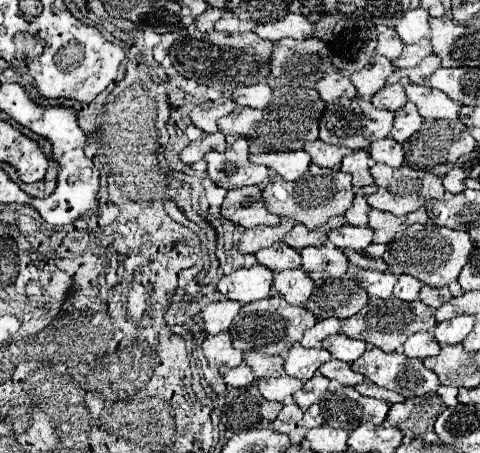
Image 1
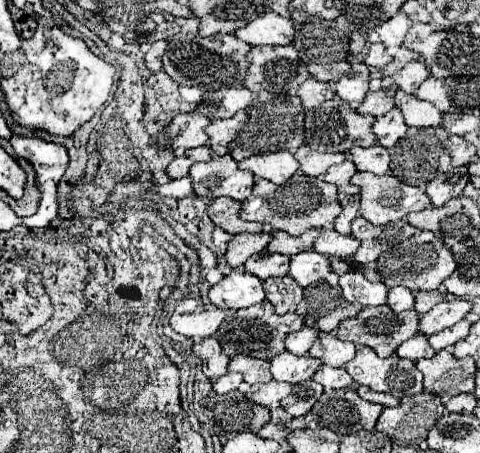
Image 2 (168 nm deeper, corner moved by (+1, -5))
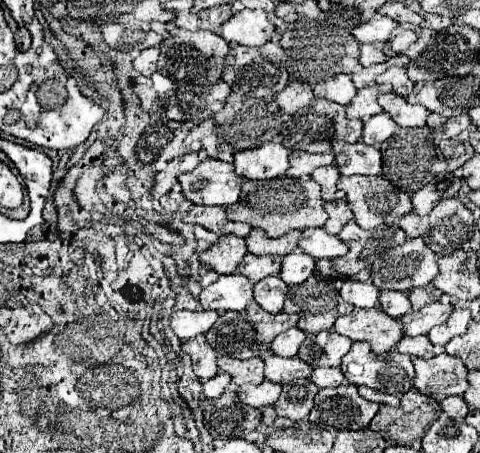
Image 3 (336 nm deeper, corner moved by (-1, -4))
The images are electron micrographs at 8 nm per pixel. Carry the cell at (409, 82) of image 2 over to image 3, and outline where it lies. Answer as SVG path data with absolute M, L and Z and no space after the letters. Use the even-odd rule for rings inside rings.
M397 66L387 68L387 72L383 72L383 74L379 76L379 82L383 82L383 84L389 82L389 84L393 86L393 92L399 94L399 96L409 96L409 94L413 92L413 86L415 86L415 84L409 80L405 68L397 68Z

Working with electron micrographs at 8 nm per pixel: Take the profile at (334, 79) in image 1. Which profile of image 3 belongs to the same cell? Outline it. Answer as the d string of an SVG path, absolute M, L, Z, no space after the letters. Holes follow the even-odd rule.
M291 80L287 88L275 96L275 102L281 106L281 110L289 114L295 114L299 108L307 108L313 104L313 100L317 100L317 96L313 96L311 86L299 80Z

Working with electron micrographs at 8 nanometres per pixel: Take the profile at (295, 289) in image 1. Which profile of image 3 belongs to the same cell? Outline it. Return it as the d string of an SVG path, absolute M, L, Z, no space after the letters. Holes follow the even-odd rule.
M281 276L263 278L253 288L255 288L255 302L261 304L267 312L279 314L283 310L285 298L289 294L289 286L281 280Z

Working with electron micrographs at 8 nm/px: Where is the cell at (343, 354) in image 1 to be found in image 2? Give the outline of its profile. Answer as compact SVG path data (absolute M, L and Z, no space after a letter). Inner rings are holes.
M321 335L309 349L309 355L321 359L329 367L343 367L347 361L355 357L355 345L349 341L341 341L335 335Z

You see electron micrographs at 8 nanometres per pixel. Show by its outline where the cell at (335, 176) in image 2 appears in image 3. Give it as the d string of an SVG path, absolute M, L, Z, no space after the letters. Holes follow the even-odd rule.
M337 164L317 168L311 178L321 184L321 196L323 200L343 200L345 192L337 190L337 180L341 178L341 172L337 172Z

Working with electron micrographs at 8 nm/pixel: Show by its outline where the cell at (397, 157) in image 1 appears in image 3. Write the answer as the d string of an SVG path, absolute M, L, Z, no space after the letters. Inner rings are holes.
M333 142L335 150L335 162L341 170L343 176L353 176L353 174L381 174L381 152L375 146L369 146L365 142L357 144L347 144L347 142Z

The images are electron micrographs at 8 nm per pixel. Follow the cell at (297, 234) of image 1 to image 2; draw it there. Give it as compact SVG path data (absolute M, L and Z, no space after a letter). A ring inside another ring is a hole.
M309 229L299 237L293 237L283 231L271 231L271 241L267 245L267 253L281 253L281 255L297 255L301 251L309 251L313 247L319 229Z

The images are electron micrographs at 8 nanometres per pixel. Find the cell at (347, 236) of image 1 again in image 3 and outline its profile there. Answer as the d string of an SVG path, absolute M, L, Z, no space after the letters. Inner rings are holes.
M305 228L299 248L313 258L339 258L345 256L347 244L339 236L331 236L325 228Z

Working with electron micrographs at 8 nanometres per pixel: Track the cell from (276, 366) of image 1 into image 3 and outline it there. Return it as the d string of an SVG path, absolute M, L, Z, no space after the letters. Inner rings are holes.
M221 356L217 360L219 368L233 376L233 384L261 384L265 380L265 364L263 358L249 358L249 360L237 360L231 356Z

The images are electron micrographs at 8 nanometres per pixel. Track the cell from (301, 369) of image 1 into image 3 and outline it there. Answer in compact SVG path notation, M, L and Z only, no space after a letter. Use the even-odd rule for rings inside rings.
M281 356L265 358L265 380L277 382L277 384L289 384L299 378L309 378L311 372L313 372L313 366L305 364L299 356L295 356L295 358L281 358Z

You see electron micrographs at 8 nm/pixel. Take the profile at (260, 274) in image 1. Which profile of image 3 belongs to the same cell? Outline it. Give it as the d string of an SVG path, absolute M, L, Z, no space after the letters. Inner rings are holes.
M239 272L219 276L217 282L205 286L199 302L205 310L241 310L253 302L253 282Z

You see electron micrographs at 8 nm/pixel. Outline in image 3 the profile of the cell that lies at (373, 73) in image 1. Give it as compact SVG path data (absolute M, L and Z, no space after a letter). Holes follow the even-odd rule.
M335 74L323 82L317 82L313 86L313 92L315 96L319 98L327 98L327 100L333 100L337 104L351 104L353 102L353 96L357 94L357 88L351 80L351 74Z

